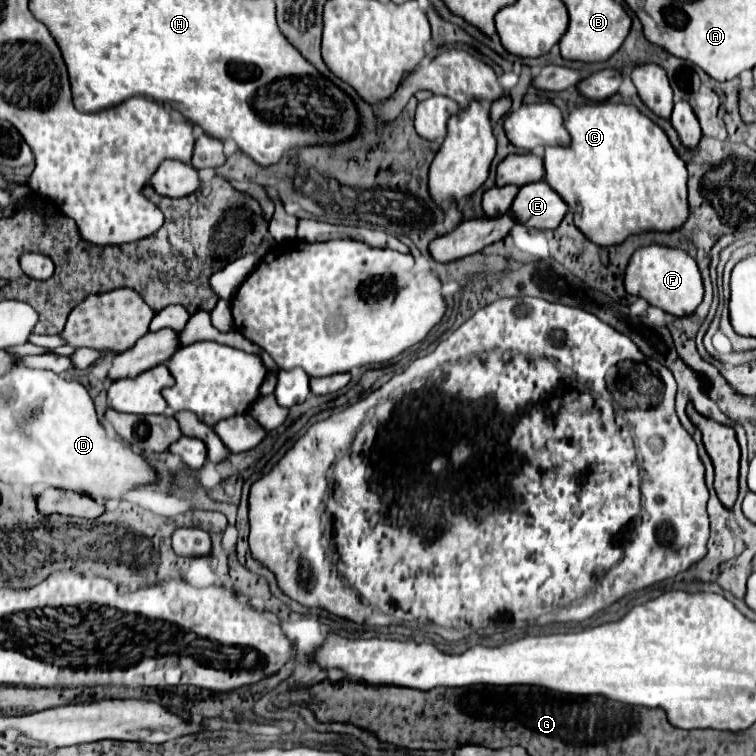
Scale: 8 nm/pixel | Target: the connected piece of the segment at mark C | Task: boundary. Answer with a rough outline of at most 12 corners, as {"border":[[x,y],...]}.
{"border":[[631,104],[567,118],[547,184],[593,244],[679,230],[687,168]]}

